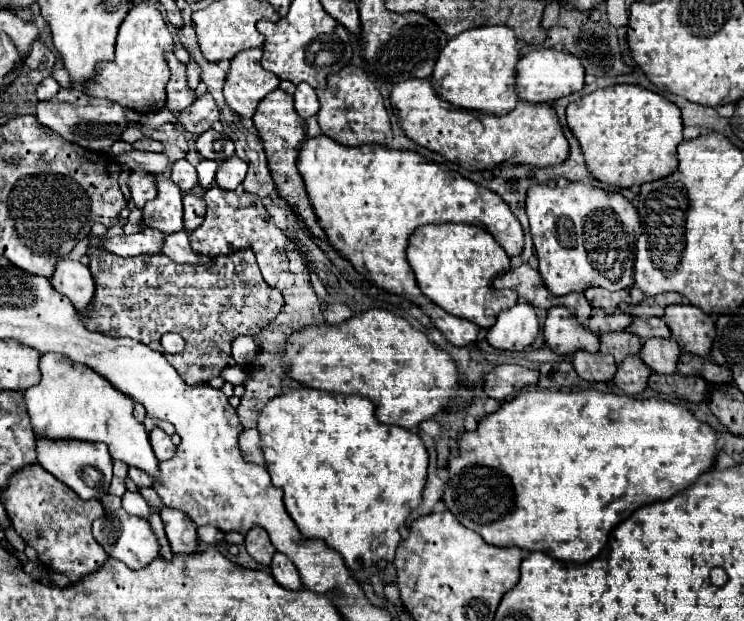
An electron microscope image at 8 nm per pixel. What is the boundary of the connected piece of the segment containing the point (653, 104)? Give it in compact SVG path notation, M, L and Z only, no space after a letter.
M615 84L603 90L595 90L567 106L567 124L583 148L589 172L593 178L605 184L631 188L633 184L641 186L645 182L665 178L677 170L677 144L683 140L681 110L657 92L635 84Z

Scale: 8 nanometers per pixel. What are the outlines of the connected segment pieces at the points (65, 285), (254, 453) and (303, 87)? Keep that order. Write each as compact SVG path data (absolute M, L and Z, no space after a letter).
M59 260L55 274L51 276L51 284L57 292L67 296L77 310L83 310L93 298L95 284L87 266L75 260Z
M255 428L241 432L241 436L239 436L239 448L241 448L243 456L249 462L265 466L265 458L263 458L263 450L261 450L261 436L259 436L259 432Z
M301 82L297 86L297 92L295 92L293 98L295 98L295 110L299 112L301 118L309 118L309 116L317 114L319 100L315 96L315 90L307 82Z

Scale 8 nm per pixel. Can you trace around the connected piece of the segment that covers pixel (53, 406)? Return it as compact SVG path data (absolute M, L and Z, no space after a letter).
M46 353L41 356L41 372L43 378L37 386L31 386L23 392L27 414L31 418L31 426L35 436L47 438L47 440L79 440L79 442L105 442L109 446L113 460L123 460L127 466L135 466L143 472L147 472L151 478L159 480L159 460L153 456L149 434L143 428L141 422L133 418L133 402L129 396L121 396L105 378L101 378L97 372L87 368L77 368L69 360L63 360L58 353Z

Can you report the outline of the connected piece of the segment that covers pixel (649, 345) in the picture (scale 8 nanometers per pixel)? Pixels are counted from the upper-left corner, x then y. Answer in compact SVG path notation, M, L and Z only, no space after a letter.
M647 338L643 348L639 350L639 358L653 370L661 374L669 374L677 370L679 360L679 344L673 338Z

